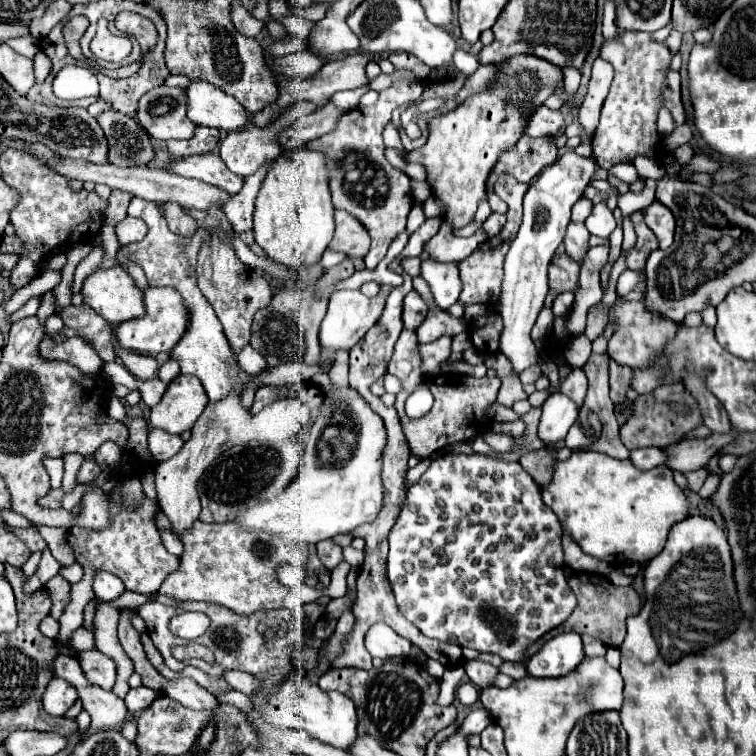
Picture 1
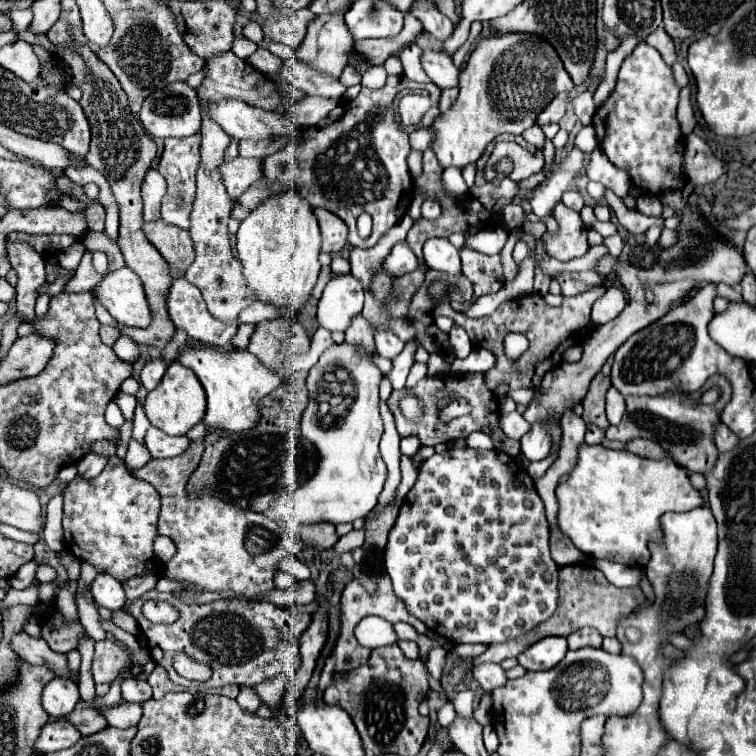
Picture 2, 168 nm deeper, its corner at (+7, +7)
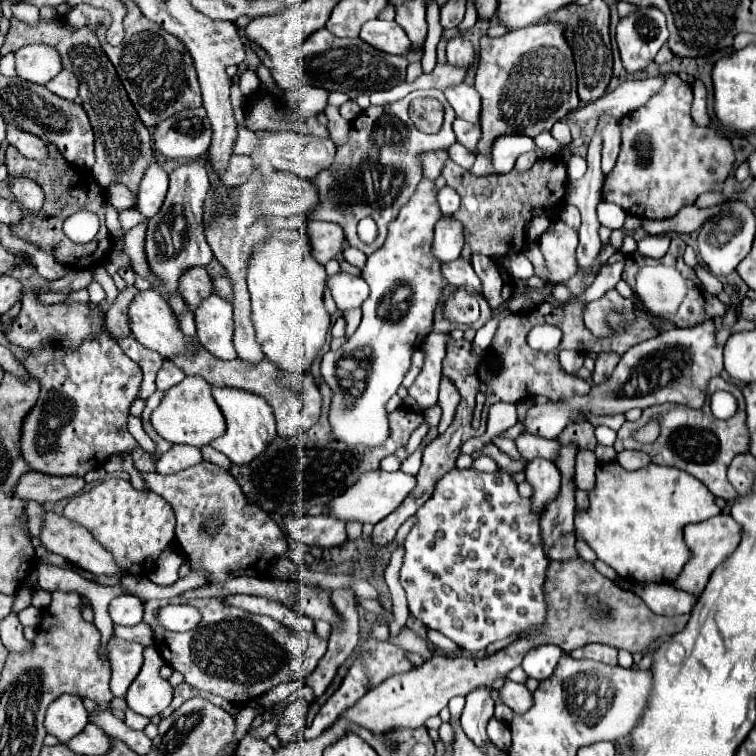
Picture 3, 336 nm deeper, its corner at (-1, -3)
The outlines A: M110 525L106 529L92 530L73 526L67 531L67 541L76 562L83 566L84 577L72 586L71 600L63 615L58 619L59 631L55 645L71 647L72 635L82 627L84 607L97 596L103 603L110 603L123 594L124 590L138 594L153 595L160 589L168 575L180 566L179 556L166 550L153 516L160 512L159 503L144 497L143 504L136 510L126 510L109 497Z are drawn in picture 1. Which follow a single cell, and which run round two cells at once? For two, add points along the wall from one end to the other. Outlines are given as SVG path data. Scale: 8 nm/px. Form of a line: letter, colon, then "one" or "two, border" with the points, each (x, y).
A: two, border (125, 588), (111, 571), (99, 568), (92, 573), (91, 587), (93, 595)

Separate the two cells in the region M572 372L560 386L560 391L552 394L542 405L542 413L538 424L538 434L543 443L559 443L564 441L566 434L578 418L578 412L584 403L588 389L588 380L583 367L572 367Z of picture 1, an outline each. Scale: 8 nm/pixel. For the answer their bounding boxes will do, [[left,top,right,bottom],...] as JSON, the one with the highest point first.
[[560,367,588,407],[537,391,580,444]]

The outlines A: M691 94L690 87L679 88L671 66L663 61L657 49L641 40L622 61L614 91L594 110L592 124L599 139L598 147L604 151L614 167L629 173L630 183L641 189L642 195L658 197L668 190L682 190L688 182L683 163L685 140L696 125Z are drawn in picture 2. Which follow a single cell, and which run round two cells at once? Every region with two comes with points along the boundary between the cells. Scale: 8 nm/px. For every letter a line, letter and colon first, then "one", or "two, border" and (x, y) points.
A: two, border (681, 89), (675, 116), (685, 136)

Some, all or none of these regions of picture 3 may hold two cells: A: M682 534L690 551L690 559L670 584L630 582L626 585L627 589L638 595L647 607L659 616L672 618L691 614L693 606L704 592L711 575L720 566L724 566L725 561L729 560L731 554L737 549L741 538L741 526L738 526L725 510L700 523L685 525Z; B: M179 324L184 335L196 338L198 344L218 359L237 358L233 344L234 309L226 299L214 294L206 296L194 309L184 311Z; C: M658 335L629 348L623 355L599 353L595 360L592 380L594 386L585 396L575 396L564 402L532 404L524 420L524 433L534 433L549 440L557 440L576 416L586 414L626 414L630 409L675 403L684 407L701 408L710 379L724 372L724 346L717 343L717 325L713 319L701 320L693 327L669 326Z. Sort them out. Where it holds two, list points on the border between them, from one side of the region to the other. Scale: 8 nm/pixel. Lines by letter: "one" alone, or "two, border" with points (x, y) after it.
A: two, border (670, 585), (675, 586), (679, 590), (684, 590), (697, 598)
B: two, border (192, 309), (194, 323), (196, 337)
C: two, border (620, 356), (609, 378), (603, 383), (594, 385)

